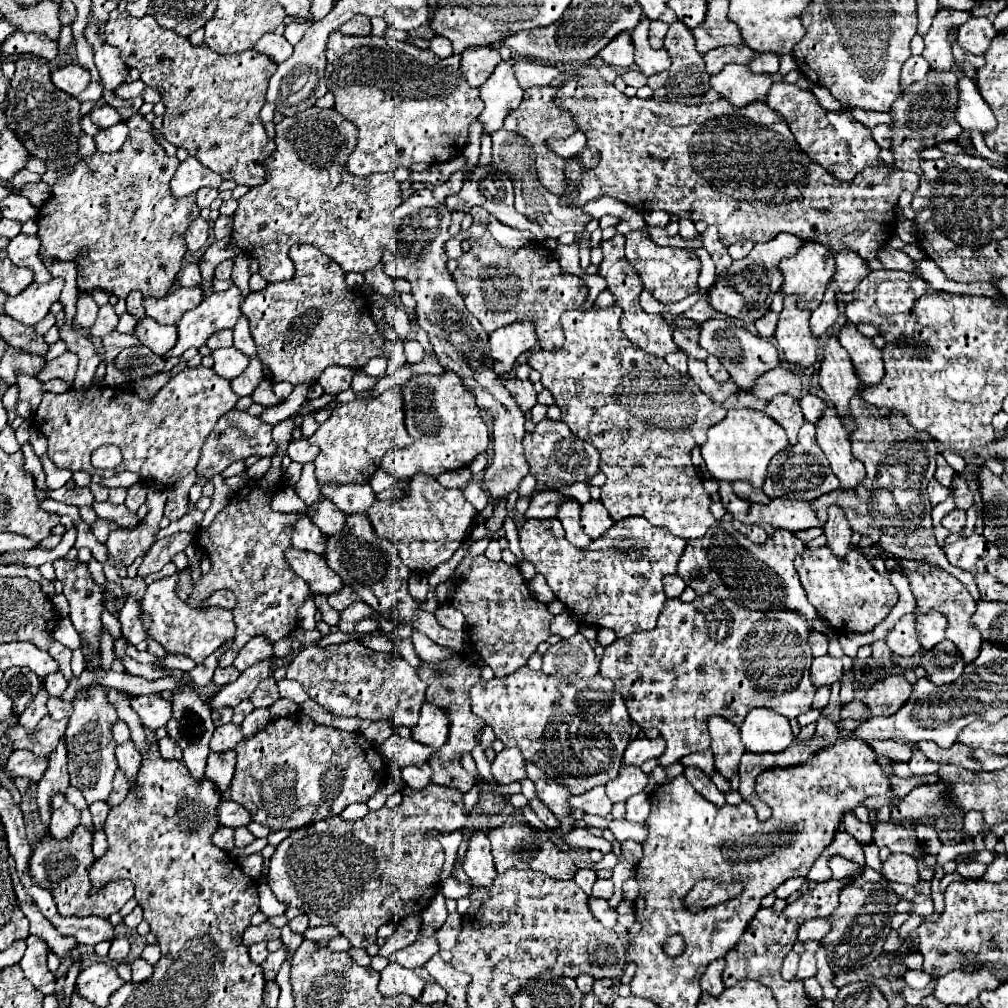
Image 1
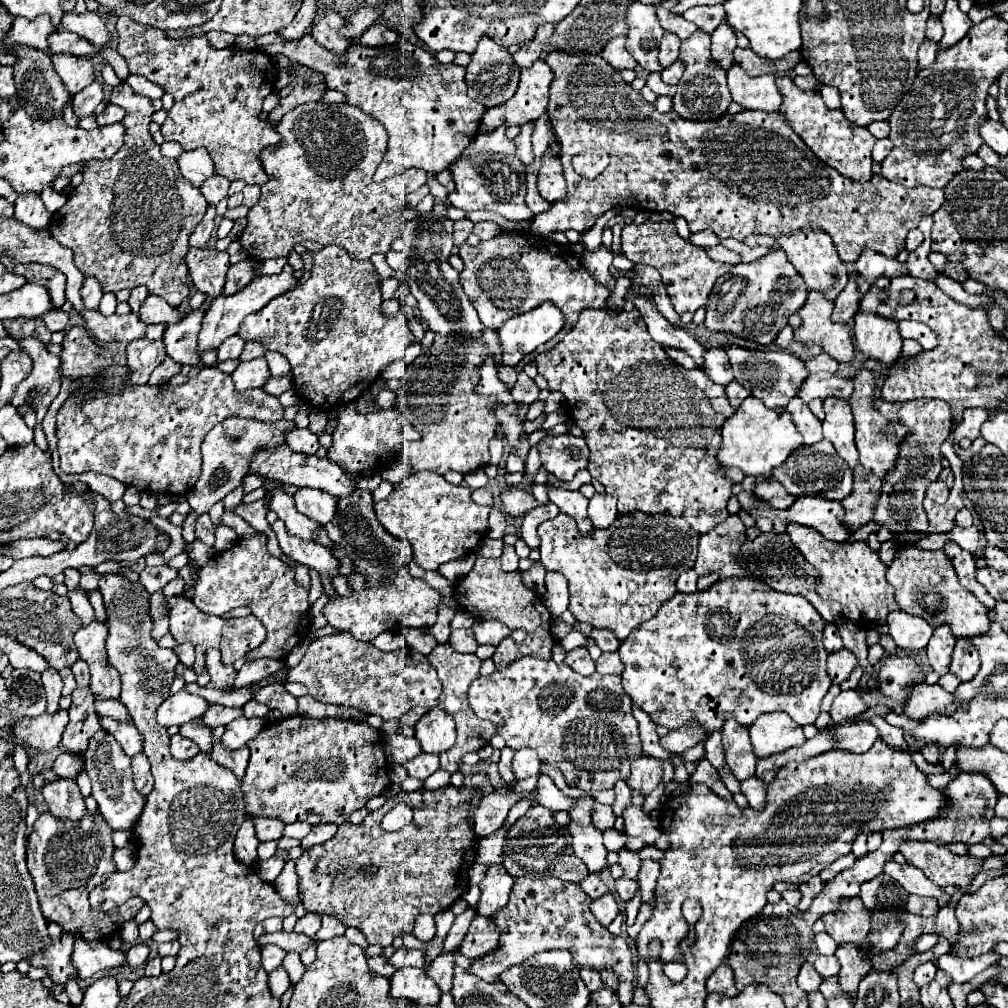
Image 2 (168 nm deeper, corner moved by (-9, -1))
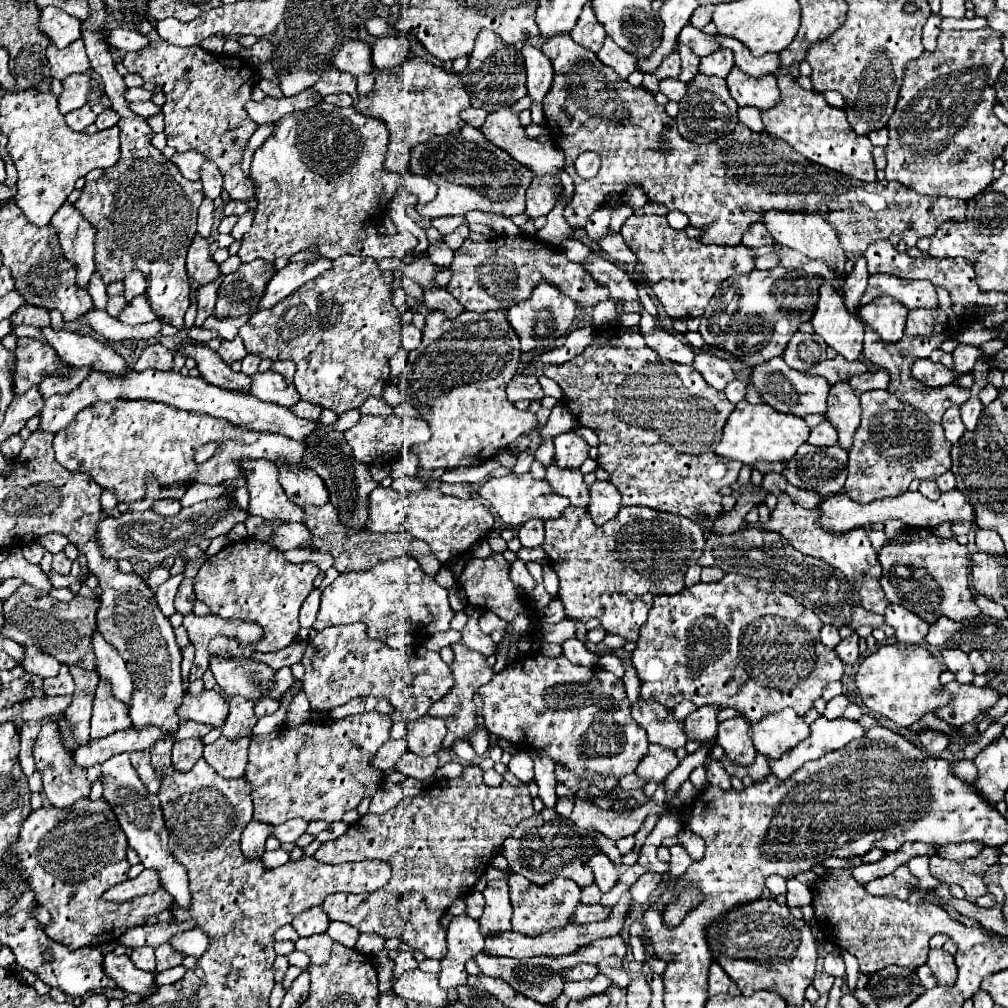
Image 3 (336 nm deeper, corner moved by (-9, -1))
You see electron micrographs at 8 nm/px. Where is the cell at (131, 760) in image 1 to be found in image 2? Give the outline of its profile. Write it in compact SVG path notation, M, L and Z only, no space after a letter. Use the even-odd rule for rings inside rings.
M99 717L99 725L103 731L111 733L115 741L123 747L123 751L133 757L141 753L141 735L137 733L137 727L129 721L117 721L111 717Z

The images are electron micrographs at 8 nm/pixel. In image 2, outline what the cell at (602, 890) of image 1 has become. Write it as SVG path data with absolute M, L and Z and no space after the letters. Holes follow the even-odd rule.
M619 877L615 881L615 887L617 887L617 895L621 901L631 901L639 889L639 883L637 879L627 879L627 877Z

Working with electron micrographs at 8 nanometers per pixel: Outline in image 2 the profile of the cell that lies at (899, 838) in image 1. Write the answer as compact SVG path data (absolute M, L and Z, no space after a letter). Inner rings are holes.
M905 841L901 845L903 857L921 869L925 877L929 877L933 883L945 887L955 885L963 893L969 893L969 885L973 877L981 871L983 859L977 857L957 857L949 851L949 847L927 843L927 841Z

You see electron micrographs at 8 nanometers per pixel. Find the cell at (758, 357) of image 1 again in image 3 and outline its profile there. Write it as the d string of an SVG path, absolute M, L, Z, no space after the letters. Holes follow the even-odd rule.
M773 357L771 361L765 361L751 369L751 385L761 395L763 403L771 405L779 413L791 413L805 417L809 413L825 413L827 411L827 393L829 383L823 377L813 377L803 371L791 369L783 357Z

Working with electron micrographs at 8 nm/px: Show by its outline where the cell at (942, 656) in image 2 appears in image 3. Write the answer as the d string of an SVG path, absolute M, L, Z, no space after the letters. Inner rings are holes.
M947 645L941 647L941 657L947 669L955 675L955 681L959 683L971 683L973 681L973 669L967 661L967 655L961 649L949 649Z

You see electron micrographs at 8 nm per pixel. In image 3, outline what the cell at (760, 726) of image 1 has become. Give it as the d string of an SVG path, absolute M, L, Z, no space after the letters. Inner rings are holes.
M793 709L773 713L751 725L751 739L755 749L771 759L779 759L807 737L809 727Z

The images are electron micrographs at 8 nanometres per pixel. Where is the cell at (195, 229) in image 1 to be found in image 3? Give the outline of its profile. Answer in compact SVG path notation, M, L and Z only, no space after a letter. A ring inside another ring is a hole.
M203 199L201 207L199 207L199 221L197 221L197 235L201 237L209 237L211 233L211 225L213 225L213 201L211 199Z

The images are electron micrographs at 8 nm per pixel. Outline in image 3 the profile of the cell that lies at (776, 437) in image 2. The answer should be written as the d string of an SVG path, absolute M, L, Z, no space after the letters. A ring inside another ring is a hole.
M741 401L735 405L735 411L729 415L725 427L723 427L723 439L717 445L717 453L727 459L741 461L747 467L757 465L757 461L779 461L779 459L791 459L799 445L803 445L809 437L809 427L805 419L797 415L785 415L777 413L765 403L751 405L747 401Z

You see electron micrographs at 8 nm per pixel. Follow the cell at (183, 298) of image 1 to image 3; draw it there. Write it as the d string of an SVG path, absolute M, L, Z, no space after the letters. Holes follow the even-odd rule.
M137 295L131 303L127 303L127 307L121 311L119 319L123 323L129 323L129 325L143 325L143 323L157 321L157 315L153 313L147 297L145 295Z

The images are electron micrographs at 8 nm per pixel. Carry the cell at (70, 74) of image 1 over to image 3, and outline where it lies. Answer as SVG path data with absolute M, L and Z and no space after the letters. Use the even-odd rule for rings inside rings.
M81 39L73 41L65 49L57 49L55 45L49 45L47 59L51 65L51 75L55 79L65 79L73 73L85 73L87 69L91 69L89 57L85 53L85 45Z

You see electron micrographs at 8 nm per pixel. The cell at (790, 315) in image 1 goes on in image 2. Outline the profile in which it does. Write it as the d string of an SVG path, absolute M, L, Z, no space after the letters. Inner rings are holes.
M811 291L805 307L801 307L799 311L803 327L795 331L795 337L805 345L819 343L825 349L825 353L835 357L839 363L849 363L855 357L853 335L845 323L831 321L833 307L833 301L825 299L817 291Z

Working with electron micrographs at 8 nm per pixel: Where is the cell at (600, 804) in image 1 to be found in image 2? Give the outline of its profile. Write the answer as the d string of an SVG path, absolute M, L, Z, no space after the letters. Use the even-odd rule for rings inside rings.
M617 781L615 783L615 793L617 793L617 801L613 805L613 813L619 817L623 813L623 809L631 803L631 789L625 781Z

